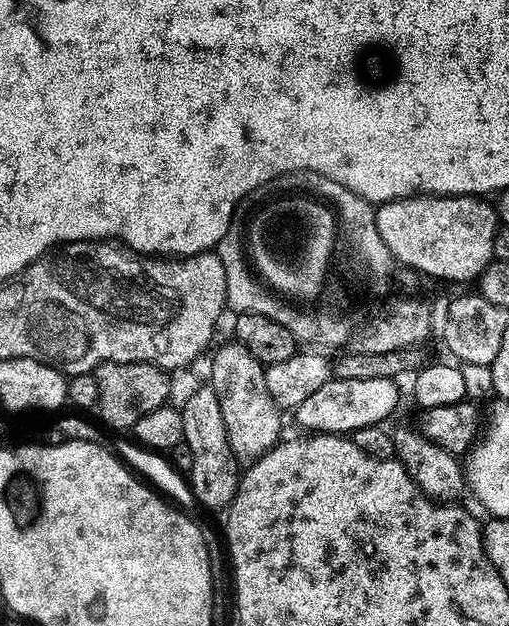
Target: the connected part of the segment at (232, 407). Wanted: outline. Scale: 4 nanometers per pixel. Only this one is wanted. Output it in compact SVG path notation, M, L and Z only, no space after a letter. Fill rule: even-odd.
M231 339L228 345L216 351L211 361L209 384L221 403L221 419L225 419L225 431L236 458L243 460L244 457L244 462L250 463L279 444L281 411L265 387L265 366L242 341Z

